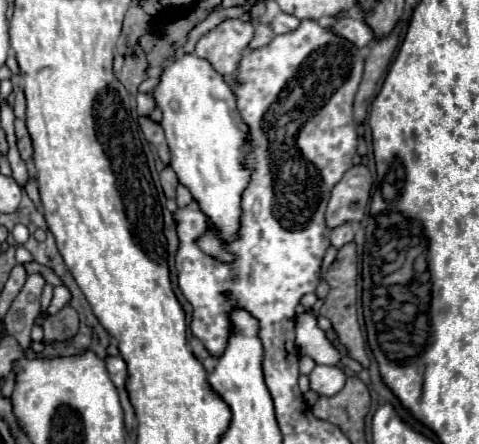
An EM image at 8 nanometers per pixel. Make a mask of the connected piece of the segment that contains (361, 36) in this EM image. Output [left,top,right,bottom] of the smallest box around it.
[331,17,373,47]

